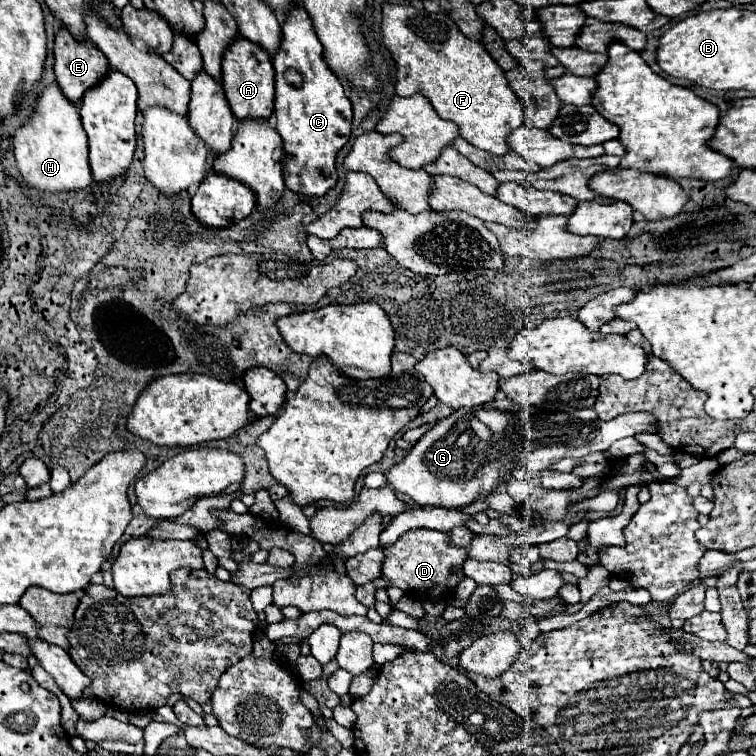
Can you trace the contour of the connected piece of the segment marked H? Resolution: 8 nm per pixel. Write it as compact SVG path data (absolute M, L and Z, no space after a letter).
M57 86L45 88L39 96L35 114L15 134L13 152L25 184L35 192L83 190L93 180L87 160L87 134L81 126L81 116L77 106L65 100Z

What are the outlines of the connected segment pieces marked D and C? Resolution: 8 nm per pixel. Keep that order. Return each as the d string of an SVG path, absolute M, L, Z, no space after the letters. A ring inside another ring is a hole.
M415 528L403 534L395 544L389 544L385 550L383 578L389 580L389 586L401 588L405 594L419 600L445 600L453 588L463 580L461 564L467 560L465 548L455 548L449 542L449 536L429 528Z
M295 8L281 26L283 42L273 56L275 68L275 130L283 140L283 176L285 186L303 196L325 196L337 184L335 160L339 150L351 136L351 102L339 78L331 72L323 60L323 48L313 32L311 20L303 8ZM287 68L295 68L303 74L301 86L291 86L283 78Z

